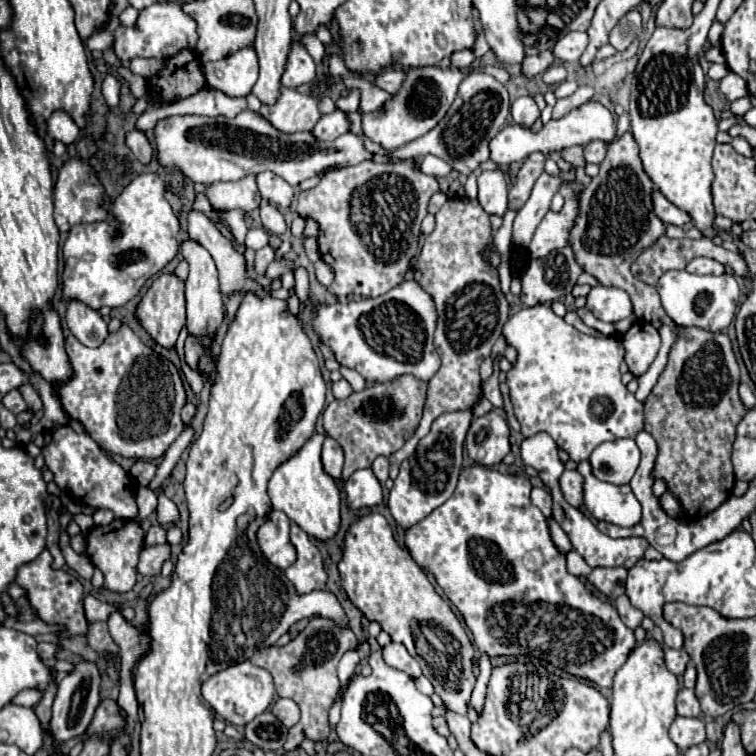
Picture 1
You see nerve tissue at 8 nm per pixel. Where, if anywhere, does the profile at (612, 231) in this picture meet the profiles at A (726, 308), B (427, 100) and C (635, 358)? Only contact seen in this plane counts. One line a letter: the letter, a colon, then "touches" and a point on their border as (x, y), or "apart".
A: touches (663, 307)
B: apart
C: touches (644, 320)

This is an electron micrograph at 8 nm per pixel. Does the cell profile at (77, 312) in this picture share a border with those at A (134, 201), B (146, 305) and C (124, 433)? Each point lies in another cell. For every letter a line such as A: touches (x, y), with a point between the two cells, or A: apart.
A: touches (84, 303)
B: apart
C: touches (87, 345)

